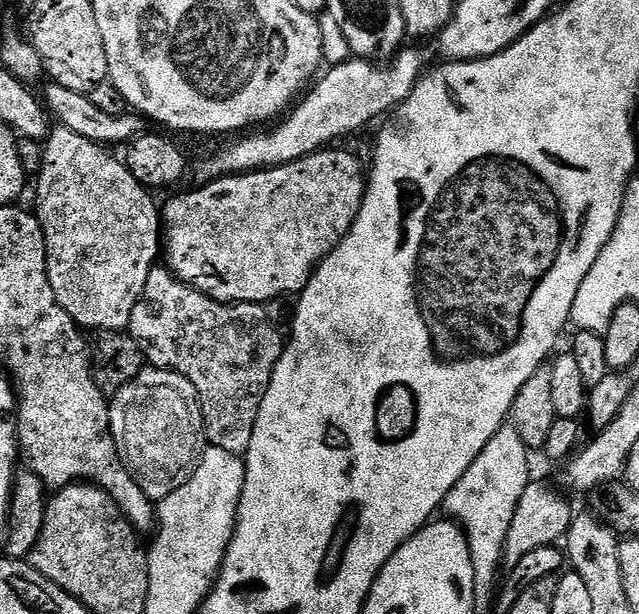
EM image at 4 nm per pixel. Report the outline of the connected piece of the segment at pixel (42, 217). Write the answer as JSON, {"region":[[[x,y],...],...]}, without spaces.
{"region":[[[58,124],[49,131],[49,137],[44,142],[42,151],[42,170],[36,175],[38,181],[38,210],[36,217],[42,225],[44,240],[46,241],[46,271],[48,272],[48,282],[55,293],[55,299],[62,309],[63,315],[74,322],[79,322],[82,326],[87,326],[93,332],[101,331],[125,331],[130,325],[130,314],[134,311],[134,306],[140,301],[142,289],[146,286],[146,281],[150,275],[150,270],[156,264],[153,250],[160,246],[160,238],[154,235],[154,225],[158,222],[158,210],[154,207],[154,202],[146,198],[142,202],[144,187],[142,183],[132,176],[132,172],[126,166],[125,161],[113,158],[110,154],[105,154],[103,147],[95,142],[93,138],[85,138],[76,132],[72,132],[67,126]]]}

